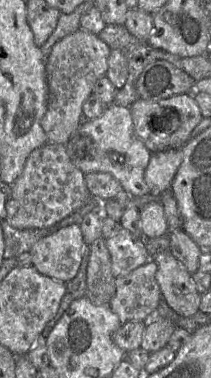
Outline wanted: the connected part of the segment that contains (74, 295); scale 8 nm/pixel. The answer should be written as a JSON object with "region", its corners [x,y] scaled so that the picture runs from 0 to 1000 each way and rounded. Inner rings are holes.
{"region":[[[398,640],[398,677],[379,698],[360,730],[313,749],[313,772],[289,794],[280,817],[246,847],[237,847],[199,876],[204,892],[218,897],[237,886],[265,854],[294,839],[303,825],[322,817],[332,804],[408,780],[408,730],[412,706],[427,683],[427,648]]]}

